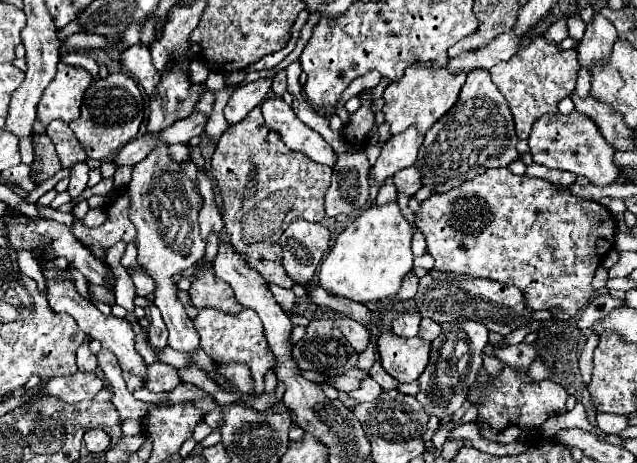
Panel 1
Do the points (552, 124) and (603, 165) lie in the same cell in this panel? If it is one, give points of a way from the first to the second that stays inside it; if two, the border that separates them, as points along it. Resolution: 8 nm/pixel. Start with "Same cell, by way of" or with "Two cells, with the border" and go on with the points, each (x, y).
Same cell, by way of (562, 129), (578, 137), (591, 137), (603, 160)

